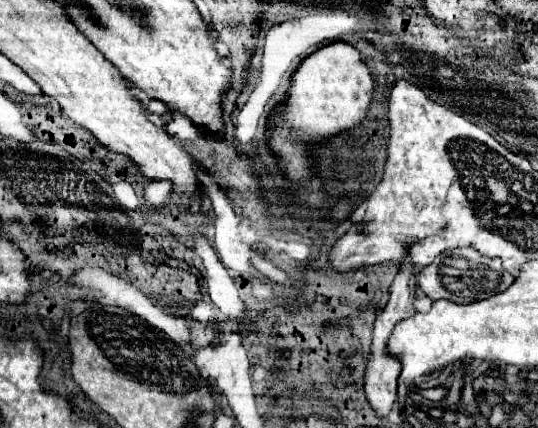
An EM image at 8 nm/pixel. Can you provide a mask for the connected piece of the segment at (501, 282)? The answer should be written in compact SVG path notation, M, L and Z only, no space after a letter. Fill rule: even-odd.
M457 248L447 250L441 254L433 264L425 266L419 272L417 286L431 298L431 300L451 300L455 304L473 304L479 300L485 300L493 294L505 292L513 284L513 276L503 270L499 258L483 258L479 252L471 248ZM485 262L485 266L483 266Z

